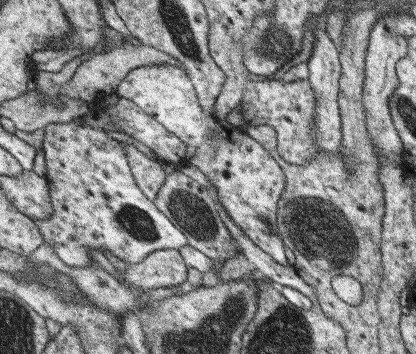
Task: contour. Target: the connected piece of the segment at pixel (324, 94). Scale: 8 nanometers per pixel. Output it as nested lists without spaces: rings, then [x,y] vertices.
[[[319,25],[314,30],[315,41],[313,42],[313,52],[309,56],[306,63],[308,70],[309,86],[315,98],[314,109],[314,139],[320,150],[332,153],[335,151],[340,142],[342,142],[342,126],[340,114],[336,102],[338,78],[340,77],[339,62],[337,60],[338,50],[332,44],[332,40],[328,38],[328,34],[323,30],[322,25]]]

